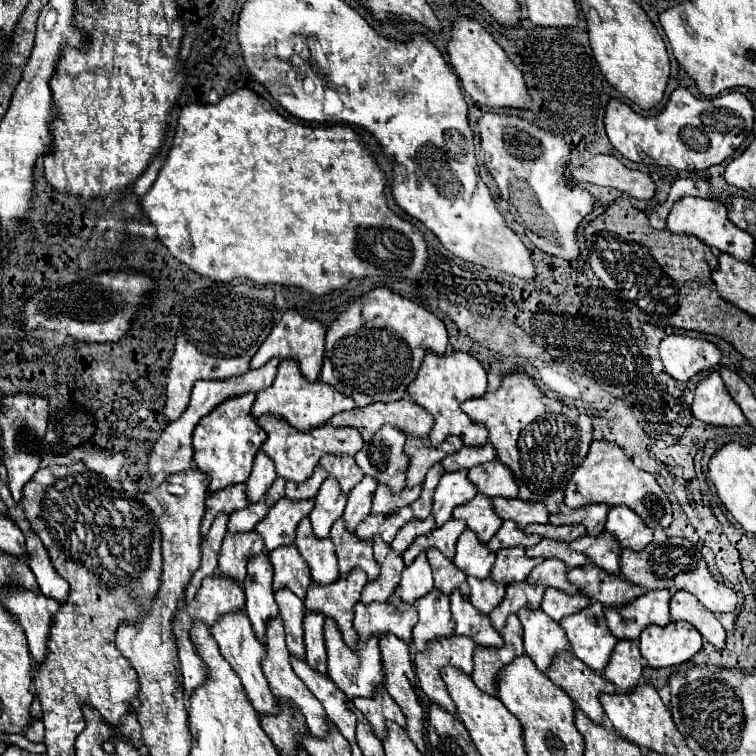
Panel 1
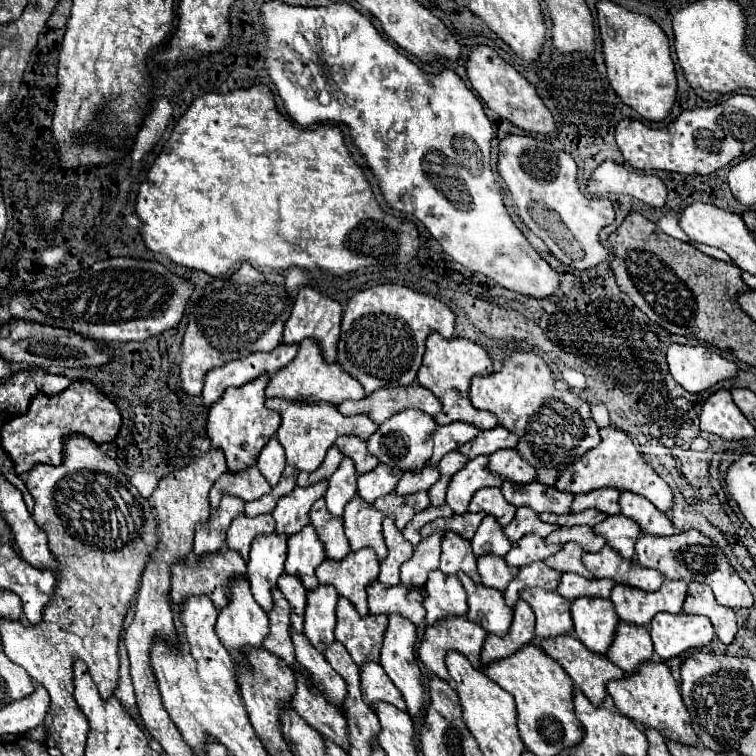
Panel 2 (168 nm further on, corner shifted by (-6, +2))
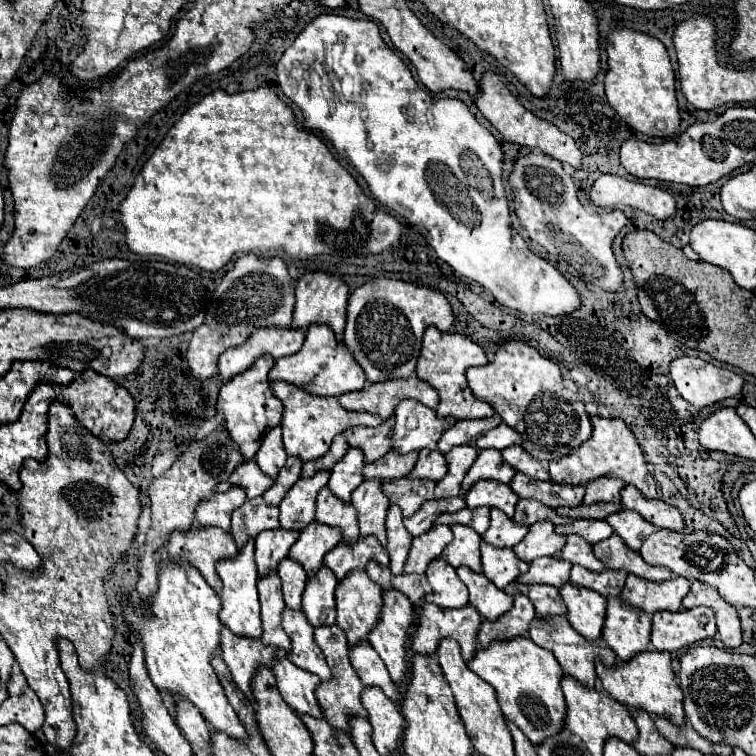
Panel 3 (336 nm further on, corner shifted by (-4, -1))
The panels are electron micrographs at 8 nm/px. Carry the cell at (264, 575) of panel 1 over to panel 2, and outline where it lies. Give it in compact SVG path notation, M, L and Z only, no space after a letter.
M266 534L252 542L248 560L248 582L256 602L262 606L264 612L270 612L270 608L274 606L272 590L276 586L276 580L284 572L286 540L288 538L278 538L276 534Z

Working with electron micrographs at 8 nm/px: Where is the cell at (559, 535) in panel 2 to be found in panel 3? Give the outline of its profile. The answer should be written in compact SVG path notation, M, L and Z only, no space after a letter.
M574 519L570 525L558 525L556 533L562 533L562 535L578 533L590 545L594 545L602 539L608 539L614 533L614 529L604 519Z

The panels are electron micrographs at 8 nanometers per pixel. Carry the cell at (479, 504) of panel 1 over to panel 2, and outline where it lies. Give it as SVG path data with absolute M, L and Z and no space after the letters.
M486 488L486 490L478 490L478 494L472 496L468 512L486 512L486 514L492 514L496 518L496 522L504 528L514 518L516 508L510 506L502 498L500 488Z

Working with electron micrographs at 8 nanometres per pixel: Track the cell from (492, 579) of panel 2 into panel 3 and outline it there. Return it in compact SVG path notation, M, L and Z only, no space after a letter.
M486 541L480 543L484 575L498 587L504 589L508 583L516 581L518 575L528 571L530 563L516 557L510 547L494 547Z

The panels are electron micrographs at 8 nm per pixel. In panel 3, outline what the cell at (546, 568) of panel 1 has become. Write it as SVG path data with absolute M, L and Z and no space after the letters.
M580 535L567 536L566 547L560 552L560 558L570 563L578 563L590 571L606 569L606 565L600 559L596 559L596 555L592 553L592 545Z

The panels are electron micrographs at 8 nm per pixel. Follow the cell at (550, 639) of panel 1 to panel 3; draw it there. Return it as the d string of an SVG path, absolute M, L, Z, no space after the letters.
M510 583L510 585L506 585L504 593L508 593L508 595L516 595L516 593L526 595L526 597L534 603L538 617L546 617L546 615L564 615L564 601L562 601L558 589L552 587L552 585Z

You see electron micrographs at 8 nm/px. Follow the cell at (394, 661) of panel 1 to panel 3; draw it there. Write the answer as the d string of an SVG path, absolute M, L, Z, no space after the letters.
M386 589L382 593L380 621L368 633L368 641L376 649L392 681L396 683L404 681L408 673L406 659L404 659L406 655L404 641L412 625L412 619L414 619L414 607L410 599L396 589Z

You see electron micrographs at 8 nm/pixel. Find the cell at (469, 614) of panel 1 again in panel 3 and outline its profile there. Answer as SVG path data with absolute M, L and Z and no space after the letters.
M458 567L456 569L460 581L468 587L470 591L470 603L480 611L480 615L488 621L496 621L500 615L512 609L514 599L500 591L488 577L482 573L472 573L468 567Z

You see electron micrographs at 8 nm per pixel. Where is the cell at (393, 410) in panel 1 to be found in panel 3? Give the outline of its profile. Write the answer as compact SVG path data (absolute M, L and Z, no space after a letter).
M416 375L408 379L388 379L368 383L358 393L344 393L338 397L344 409L370 411L374 415L380 415L382 419L388 419L402 399L416 399L432 409L436 409L438 405L436 389L430 383L418 379Z

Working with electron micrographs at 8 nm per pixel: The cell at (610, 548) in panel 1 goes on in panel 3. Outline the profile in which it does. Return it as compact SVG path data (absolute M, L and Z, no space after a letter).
M622 509L618 513L612 513L606 517L606 521L632 551L638 551L642 547L642 541L656 531L656 527L650 521L646 521L638 511L632 509Z

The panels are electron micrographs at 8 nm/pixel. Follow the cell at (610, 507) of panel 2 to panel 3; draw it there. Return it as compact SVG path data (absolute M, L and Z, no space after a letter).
M598 477L586 485L586 495L584 503L600 503L600 501L610 501L610 503L620 503L620 489L624 483L620 479L612 477Z

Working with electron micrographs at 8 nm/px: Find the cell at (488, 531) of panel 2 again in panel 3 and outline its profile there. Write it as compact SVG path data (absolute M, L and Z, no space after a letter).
M492 509L490 527L482 535L482 539L486 539L490 545L496 547L514 547L526 533L528 533L526 525L518 525L516 521L500 513L500 509Z

